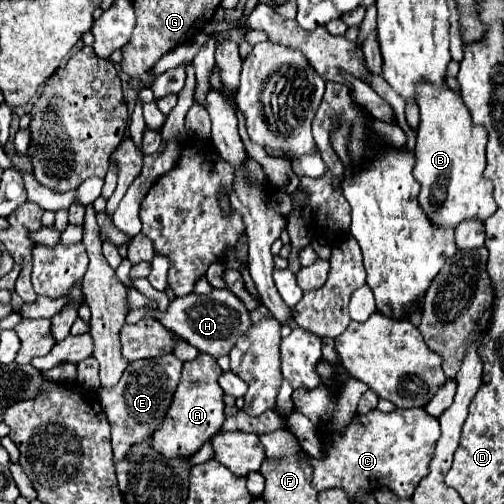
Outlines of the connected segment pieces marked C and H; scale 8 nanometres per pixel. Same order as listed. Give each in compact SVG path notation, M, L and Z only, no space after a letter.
M373 408L367 414L355 414L353 420L343 430L321 428L319 438L321 438L321 454L323 456L315 458L307 452L303 452L303 456L313 468L311 486L317 492L341 488L347 492L349 502L355 502L359 492L375 492L377 488L385 486L399 498L411 498L419 480L429 474L429 462L433 458L435 442L439 440L439 436L441 436L439 420L435 416L431 418L431 414L425 412L425 408L405 408L405 410L395 408L393 412L381 412L381 410Z
M213 288L211 294L199 296L199 294L187 294L181 298L175 298L169 304L169 310L161 314L159 310L153 314L165 328L171 328L181 338L185 338L191 346L195 346L199 352L207 352L215 358L221 358L231 352L235 346L235 340L243 336L251 328L251 314L245 308L245 304L227 288Z

